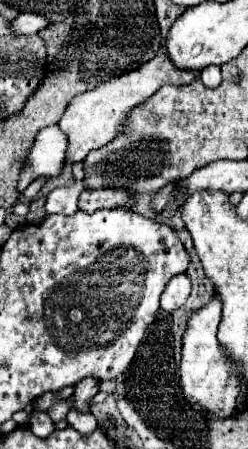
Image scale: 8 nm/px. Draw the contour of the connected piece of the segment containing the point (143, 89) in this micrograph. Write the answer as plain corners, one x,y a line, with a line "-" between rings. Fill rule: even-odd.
158,52
152,60
138,66
136,70
126,72
120,78
116,76
116,78
96,86
94,90
76,96
76,100
72,100
72,104
68,104
68,108
60,120
60,128
68,134
68,162
70,164
80,162
92,150
98,150
98,148
106,146
108,142
112,142
122,132
122,126
126,124
128,114
134,108
138,108
140,104
144,104
150,96
154,96
164,84
182,86
182,84
194,82
198,76
200,76
200,70
176,68
174,62
168,58
168,54

